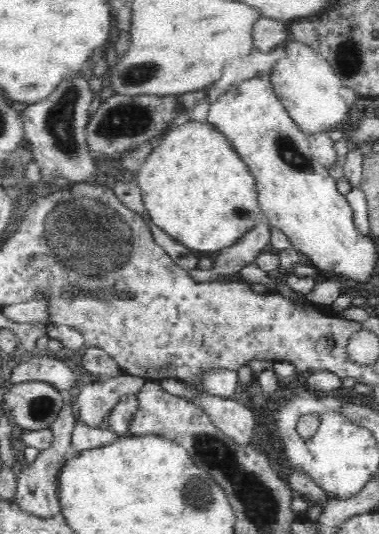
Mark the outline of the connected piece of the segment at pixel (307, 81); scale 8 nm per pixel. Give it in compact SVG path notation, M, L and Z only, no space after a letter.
M288 40L281 44L287 48L285 56L275 62L268 76L272 90L283 103L289 117L308 134L342 129L348 122L347 97L342 92L343 83L332 66L319 54L316 46Z

